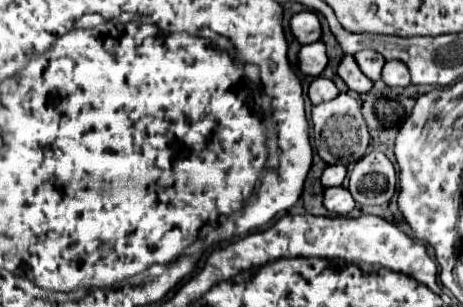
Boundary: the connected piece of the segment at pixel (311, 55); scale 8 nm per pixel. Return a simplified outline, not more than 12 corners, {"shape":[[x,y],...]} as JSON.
{"shape":[[318,40],[298,52],[298,68],[320,76],[326,68],[326,46]]}

